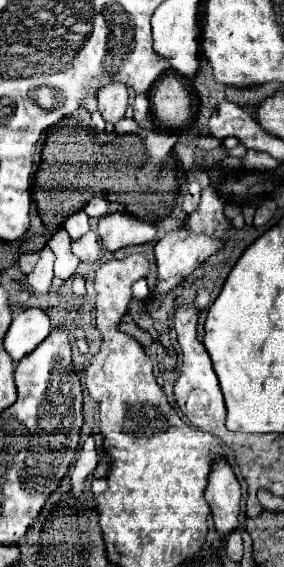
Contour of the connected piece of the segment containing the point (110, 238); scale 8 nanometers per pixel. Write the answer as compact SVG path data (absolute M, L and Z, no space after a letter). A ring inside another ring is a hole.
M112 213L98 221L98 237L108 251L118 251L128 245L152 243L156 225L140 221L128 213Z

